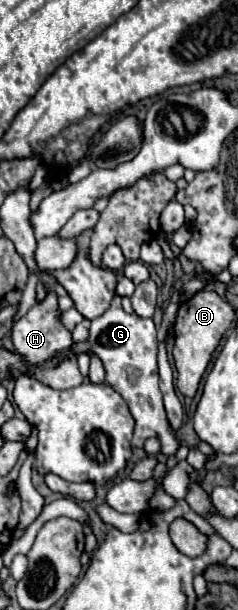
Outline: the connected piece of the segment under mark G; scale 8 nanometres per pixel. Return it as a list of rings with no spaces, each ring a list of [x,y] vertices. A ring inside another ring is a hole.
[[[114,296],[112,306],[104,312],[104,316],[98,316],[92,320],[88,340],[72,342],[70,352],[74,356],[94,354],[102,360],[106,370],[106,382],[126,400],[136,420],[132,446],[142,448],[146,438],[156,436],[166,456],[172,456],[178,450],[178,440],[176,440],[176,434],[170,430],[166,410],[162,404],[162,392],[158,388],[158,366],[156,366],[158,342],[156,342],[156,326],[152,318],[126,314],[122,308],[122,298]]]

